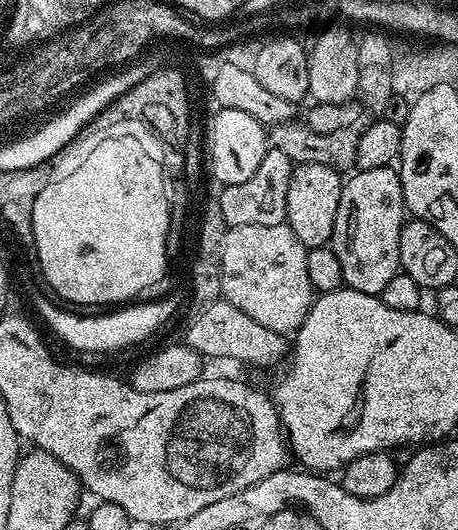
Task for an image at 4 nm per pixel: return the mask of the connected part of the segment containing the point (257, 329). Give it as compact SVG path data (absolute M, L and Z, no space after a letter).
M218 299L202 308L202 311L189 325L183 341L202 357L242 361L245 365L259 365L265 369L268 365L277 365L286 360L287 341L284 336L263 323L255 323L251 315L239 311L230 301Z

